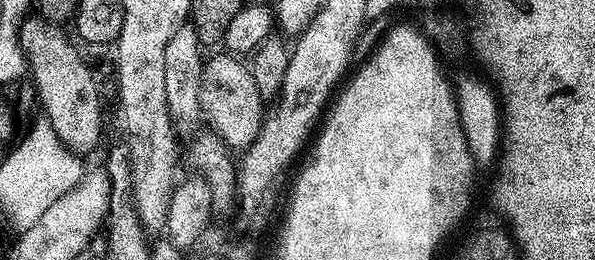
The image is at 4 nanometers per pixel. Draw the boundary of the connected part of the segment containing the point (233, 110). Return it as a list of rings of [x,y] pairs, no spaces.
[[[219,52],[213,58],[209,57],[204,64],[202,72],[202,84],[200,85],[200,114],[210,125],[216,129],[215,137],[223,143],[225,147],[236,149],[237,152],[243,152],[249,146],[254,144],[261,126],[266,117],[266,104],[262,96],[258,96],[258,84],[254,84],[254,76],[247,65],[244,66],[239,57],[233,56],[227,52]]]

